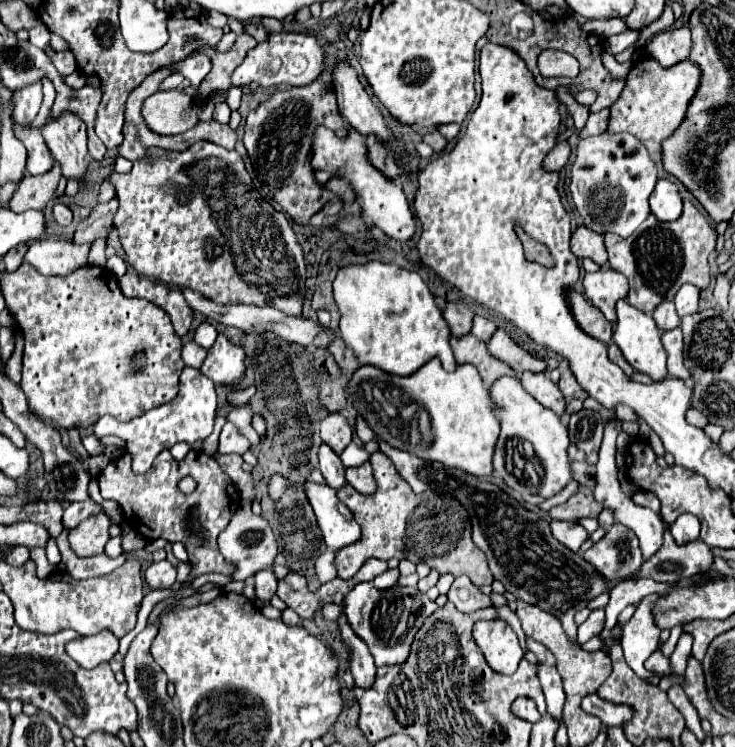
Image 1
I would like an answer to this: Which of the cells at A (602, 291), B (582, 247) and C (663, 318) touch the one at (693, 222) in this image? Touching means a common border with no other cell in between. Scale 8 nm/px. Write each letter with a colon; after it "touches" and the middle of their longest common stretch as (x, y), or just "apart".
A: touches (624, 276)
B: touches (606, 250)
C: touches (660, 303)

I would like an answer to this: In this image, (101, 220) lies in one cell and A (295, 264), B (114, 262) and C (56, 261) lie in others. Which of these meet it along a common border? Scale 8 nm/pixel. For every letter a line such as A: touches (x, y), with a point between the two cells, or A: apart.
A: touches (115, 211)
B: apart
C: touches (82, 243)

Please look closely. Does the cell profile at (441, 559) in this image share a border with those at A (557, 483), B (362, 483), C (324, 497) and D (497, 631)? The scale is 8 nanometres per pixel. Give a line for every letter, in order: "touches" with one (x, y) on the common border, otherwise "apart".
A: apart
B: touches (374, 480)
C: touches (353, 519)
D: apart

